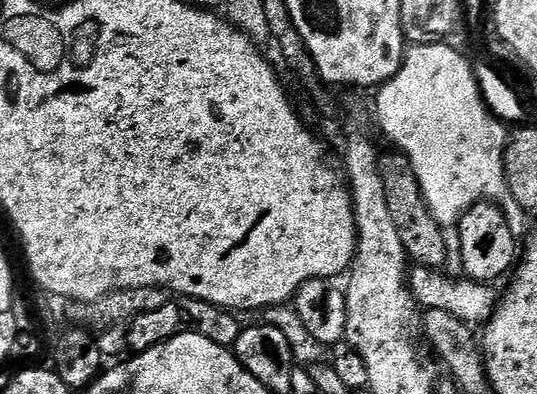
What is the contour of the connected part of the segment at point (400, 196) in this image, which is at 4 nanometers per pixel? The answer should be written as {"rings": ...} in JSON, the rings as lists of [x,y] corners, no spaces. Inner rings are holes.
{"rings":[[[395,153],[383,155],[382,177],[388,188],[392,212],[396,215],[396,223],[400,225],[404,241],[408,243],[411,257],[419,265],[431,270],[447,275],[459,275],[464,268],[459,233],[436,219],[436,215],[425,201],[424,194],[421,193],[421,184],[417,181],[411,161],[403,153]]]}

